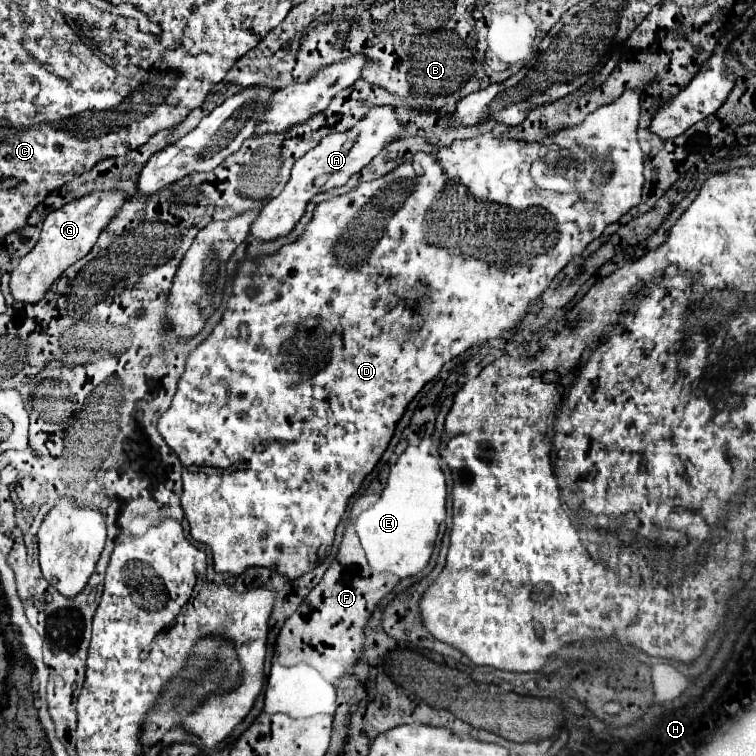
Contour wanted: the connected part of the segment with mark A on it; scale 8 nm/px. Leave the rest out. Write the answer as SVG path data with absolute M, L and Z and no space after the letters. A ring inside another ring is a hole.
M377 106L371 108L369 116L361 120L357 126L353 126L349 132L329 134L329 138L323 138L317 148L309 150L309 154L305 154L295 162L291 170L291 178L283 188L283 192L277 198L269 200L259 212L259 216L255 218L255 222L251 224L251 236L261 242L271 242L279 236L291 234L291 230L301 220L307 204L315 194L343 186L353 174L361 172L361 168L367 166L367 162L373 160L379 154L379 150L385 148L385 144L391 142L391 138L399 132L403 132L403 126L397 122L395 110L391 106ZM319 178L323 178L325 184L321 186L315 184Z

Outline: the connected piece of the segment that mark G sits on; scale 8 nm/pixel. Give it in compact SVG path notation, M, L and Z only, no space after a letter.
M115 190L113 192L93 192L93 194L89 194L77 202L69 202L61 210L51 212L45 218L37 246L25 258L21 258L17 268L11 272L9 286L11 286L13 298L17 302L37 304L49 292L53 282L69 266L73 266L77 260L81 260L83 256L89 254L89 250L93 248L93 244L99 238L99 232L117 214L119 206L125 200L127 200L127 196L121 192L115 192Z

